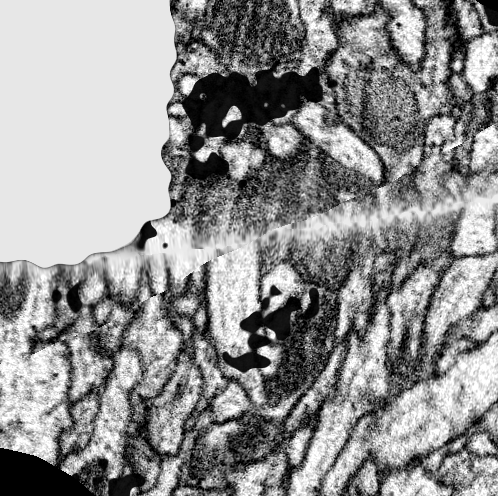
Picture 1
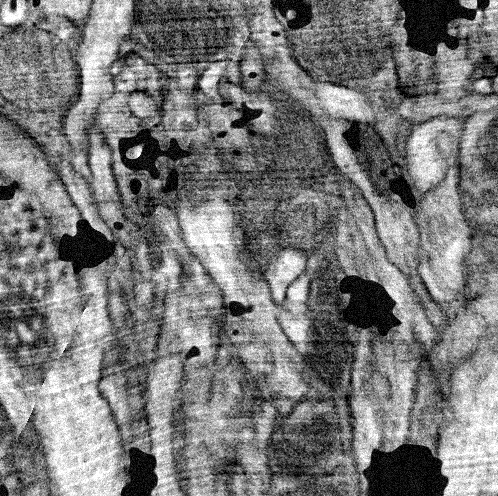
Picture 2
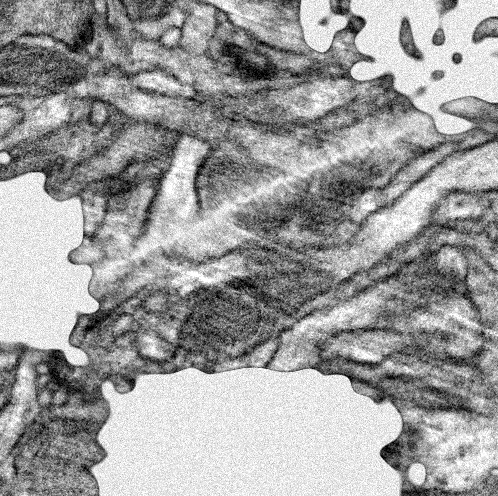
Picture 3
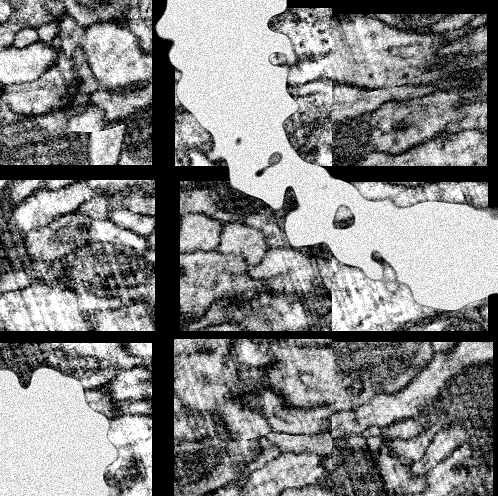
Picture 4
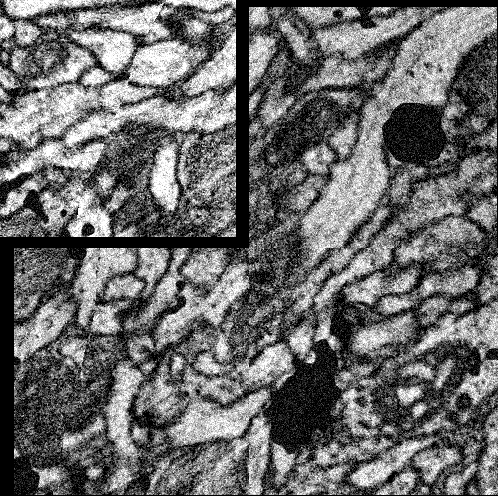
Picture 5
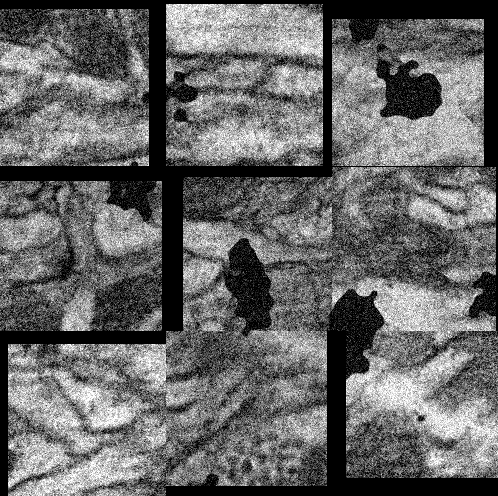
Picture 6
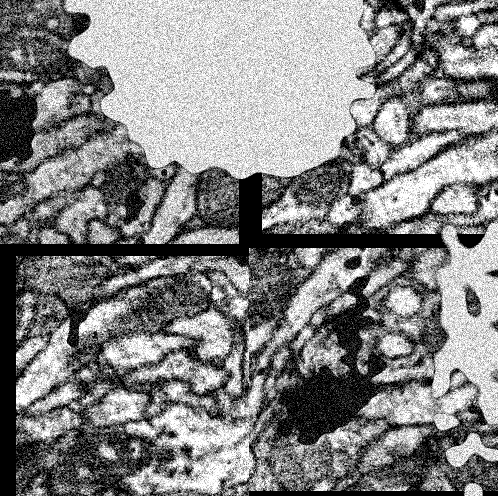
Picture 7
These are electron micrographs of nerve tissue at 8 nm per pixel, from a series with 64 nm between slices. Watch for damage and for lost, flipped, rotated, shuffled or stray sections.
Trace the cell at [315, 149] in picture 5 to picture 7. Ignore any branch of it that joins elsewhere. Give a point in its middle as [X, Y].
[364, 179]

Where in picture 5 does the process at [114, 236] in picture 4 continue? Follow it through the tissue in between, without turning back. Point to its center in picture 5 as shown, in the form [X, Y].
[299, 199]

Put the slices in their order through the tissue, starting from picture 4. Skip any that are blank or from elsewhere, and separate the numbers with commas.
4, 6, 2, 1, 5, 3, 7

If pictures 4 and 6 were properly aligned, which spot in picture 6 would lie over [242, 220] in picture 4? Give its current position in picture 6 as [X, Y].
[16, 39]

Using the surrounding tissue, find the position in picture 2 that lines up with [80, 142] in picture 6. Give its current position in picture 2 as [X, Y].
[192, 418]

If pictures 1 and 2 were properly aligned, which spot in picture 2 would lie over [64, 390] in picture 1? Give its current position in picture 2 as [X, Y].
[115, 461]

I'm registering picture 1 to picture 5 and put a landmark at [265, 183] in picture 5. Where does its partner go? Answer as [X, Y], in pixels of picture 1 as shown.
[306, 276]

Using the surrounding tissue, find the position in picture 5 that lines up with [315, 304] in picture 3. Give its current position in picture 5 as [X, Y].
[332, 260]

